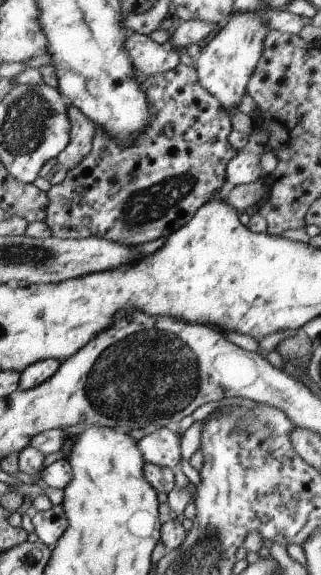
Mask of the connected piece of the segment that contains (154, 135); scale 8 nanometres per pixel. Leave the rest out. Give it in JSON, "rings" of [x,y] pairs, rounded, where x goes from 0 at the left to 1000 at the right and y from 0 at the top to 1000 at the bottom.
{"rings":[[[558,110],[542,122],[508,125],[480,132],[449,132],[424,127],[427,144],[455,165],[474,205],[458,212],[458,221],[433,233],[433,242],[411,254],[380,254],[371,243],[343,240],[299,223],[283,250],[283,263],[224,296],[212,296],[206,308],[181,322],[168,322],[140,337],[146,344],[146,367],[134,388],[146,393],[159,410],[174,414],[246,416],[277,410],[333,416],[358,423],[380,423],[393,428],[427,428],[442,423],[480,419],[495,412],[520,414],[542,402],[567,397],[604,376],[604,370],[642,351],[670,334],[704,323],[701,292],[710,280],[729,273],[735,263],[710,250],[707,237],[720,231],[720,214],[710,200],[688,190],[676,174],[654,167],[614,141],[604,113],[567,113]]]}

